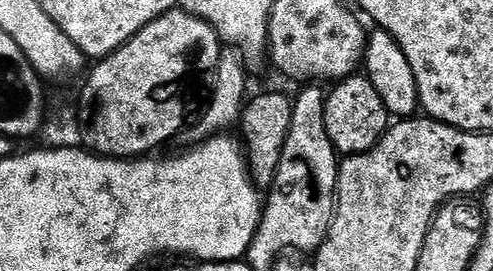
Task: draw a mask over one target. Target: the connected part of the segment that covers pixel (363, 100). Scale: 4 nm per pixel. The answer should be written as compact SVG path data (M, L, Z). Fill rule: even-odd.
M354 74L340 80L333 91L328 92L325 105L325 129L336 152L342 156L367 153L378 145L391 125L391 116L373 83L365 75Z

